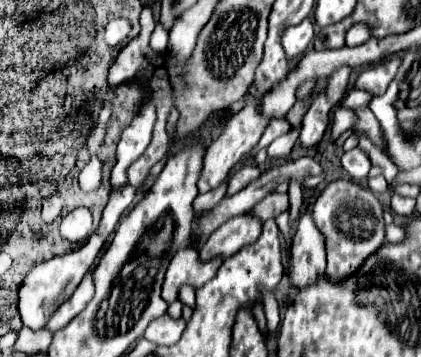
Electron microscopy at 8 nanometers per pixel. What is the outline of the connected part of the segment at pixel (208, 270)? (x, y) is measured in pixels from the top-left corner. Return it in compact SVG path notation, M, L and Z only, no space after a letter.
M190 241L190 245L180 249L168 265L164 287L162 287L162 299L166 303L176 301L178 287L182 283L192 283L194 287L202 287L206 281L210 281L216 275L220 263L222 257L212 257L210 261L202 261L198 243Z

